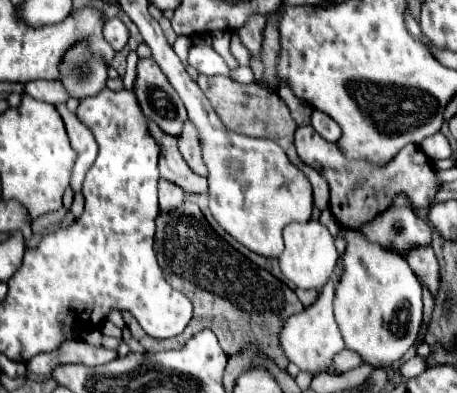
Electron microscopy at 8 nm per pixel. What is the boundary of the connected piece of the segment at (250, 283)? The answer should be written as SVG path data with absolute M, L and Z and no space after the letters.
M186 201L176 211L158 215L154 249L160 251L160 267L166 281L194 303L194 317L182 335L162 341L146 335L132 313L122 313L134 339L144 347L146 353L180 349L190 337L194 337L194 333L210 329L230 357L238 355L248 347L248 343L252 343L262 349L266 357L270 357L280 369L286 369L288 361L282 357L282 349L278 349L278 329L290 315L300 313L304 307L288 285L254 265L232 245L224 243L208 225L196 203Z

